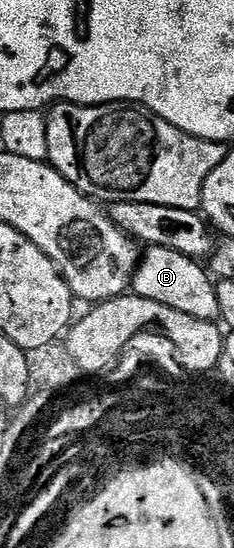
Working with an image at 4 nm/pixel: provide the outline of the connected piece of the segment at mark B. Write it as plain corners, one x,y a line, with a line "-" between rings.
145,247
134,271
132,290
142,298
168,304
176,312
196,316
196,320
214,322
218,318
218,293
207,267
201,261
172,252
172,248

